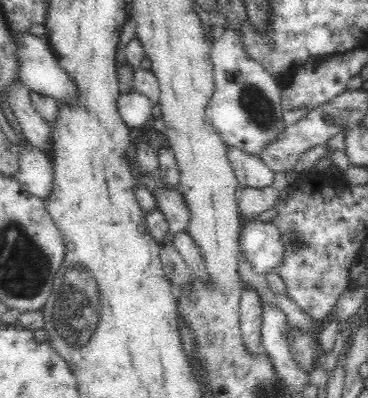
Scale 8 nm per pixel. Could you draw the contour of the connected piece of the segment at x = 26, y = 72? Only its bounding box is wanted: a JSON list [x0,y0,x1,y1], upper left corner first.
[16,34,78,104]

